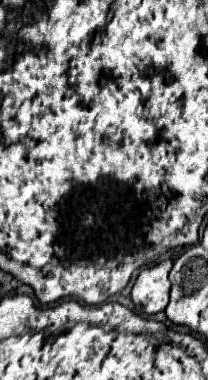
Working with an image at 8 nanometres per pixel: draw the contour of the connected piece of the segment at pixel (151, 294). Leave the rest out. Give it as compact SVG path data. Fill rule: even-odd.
M165 260L153 268L141 270L137 276L133 290L131 290L131 300L137 308L141 308L145 314L157 314L163 312L167 302L169 302L169 270L171 270L171 260Z

